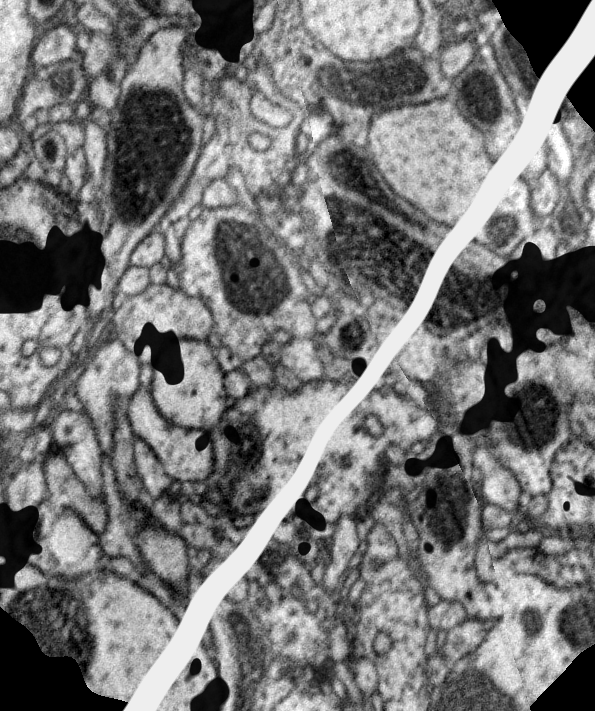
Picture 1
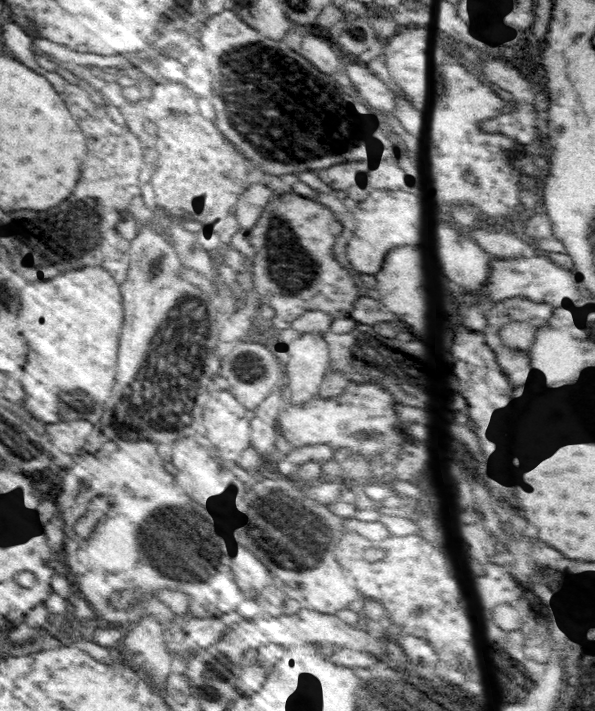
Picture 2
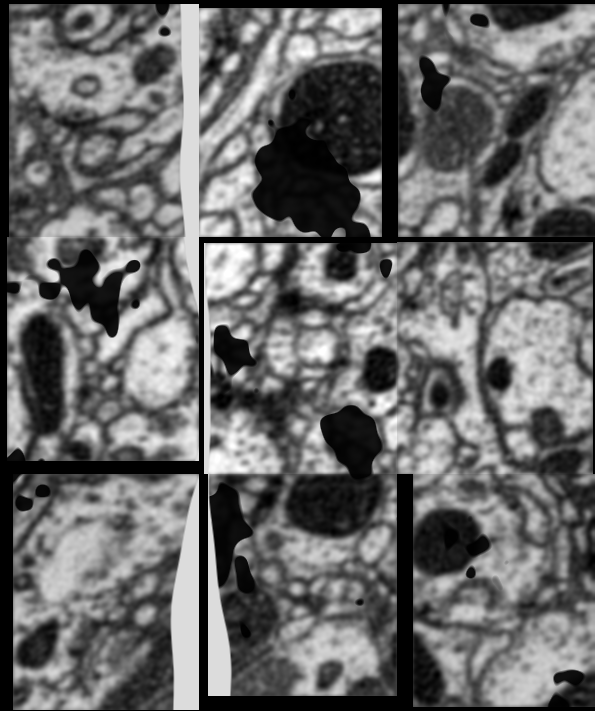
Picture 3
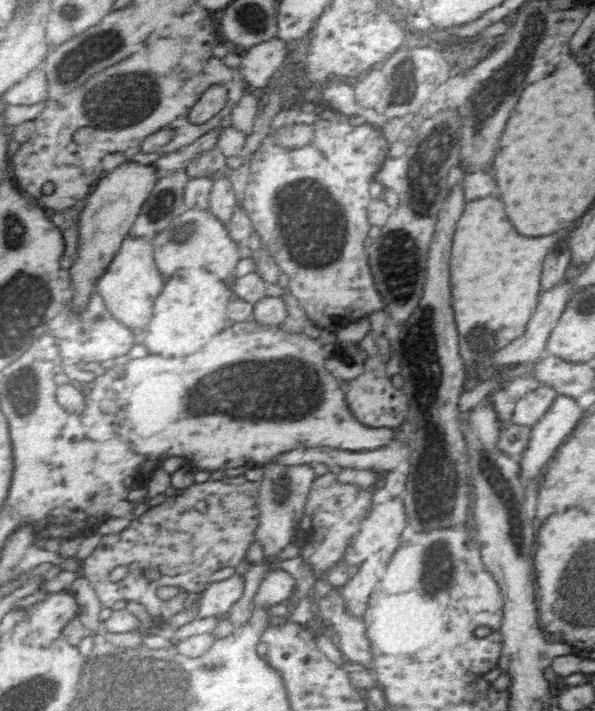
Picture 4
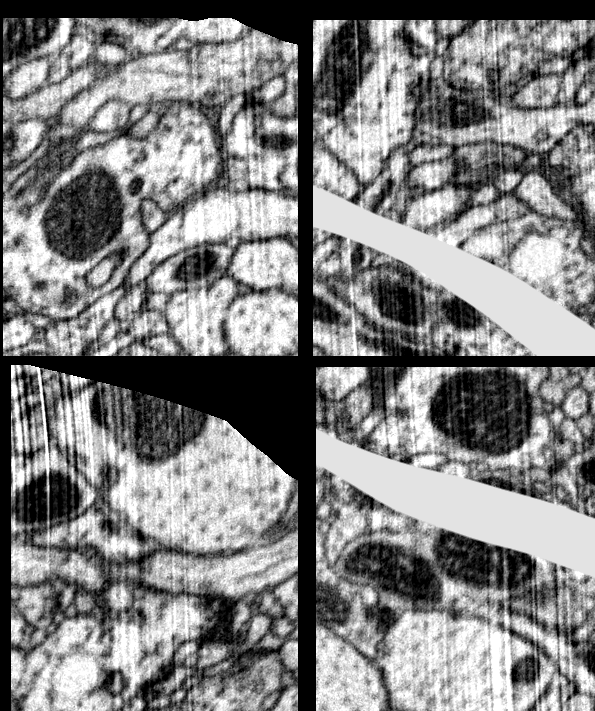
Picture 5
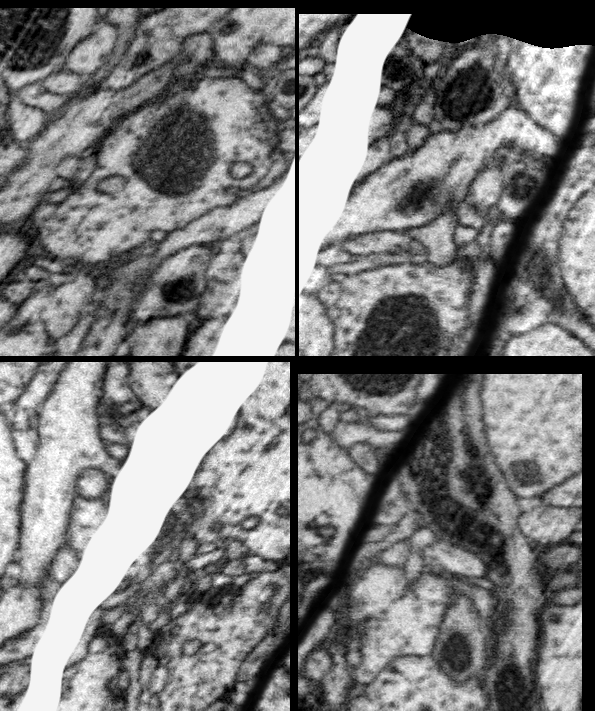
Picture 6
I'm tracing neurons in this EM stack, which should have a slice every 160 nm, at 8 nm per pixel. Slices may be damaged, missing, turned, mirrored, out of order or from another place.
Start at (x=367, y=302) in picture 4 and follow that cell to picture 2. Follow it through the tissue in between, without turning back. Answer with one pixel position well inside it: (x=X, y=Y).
(x=295, y=273)

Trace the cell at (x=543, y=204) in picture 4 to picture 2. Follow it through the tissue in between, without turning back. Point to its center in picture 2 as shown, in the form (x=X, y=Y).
(x=24, y=148)

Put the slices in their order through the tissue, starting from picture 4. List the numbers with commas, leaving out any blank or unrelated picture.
4, 5, 6, 1, 2, 3

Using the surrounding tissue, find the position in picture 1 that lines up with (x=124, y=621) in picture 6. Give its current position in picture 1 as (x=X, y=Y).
(x=302, y=673)

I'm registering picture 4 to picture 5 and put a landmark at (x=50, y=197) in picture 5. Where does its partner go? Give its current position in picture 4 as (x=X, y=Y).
(x=114, y=59)

